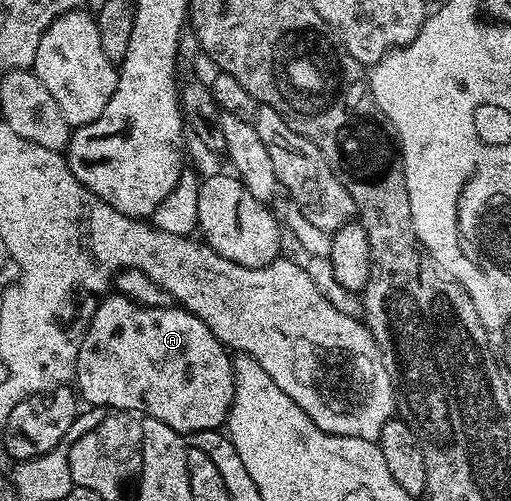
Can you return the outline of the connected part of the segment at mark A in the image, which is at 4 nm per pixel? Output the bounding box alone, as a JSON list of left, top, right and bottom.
[75,292,235,436]

